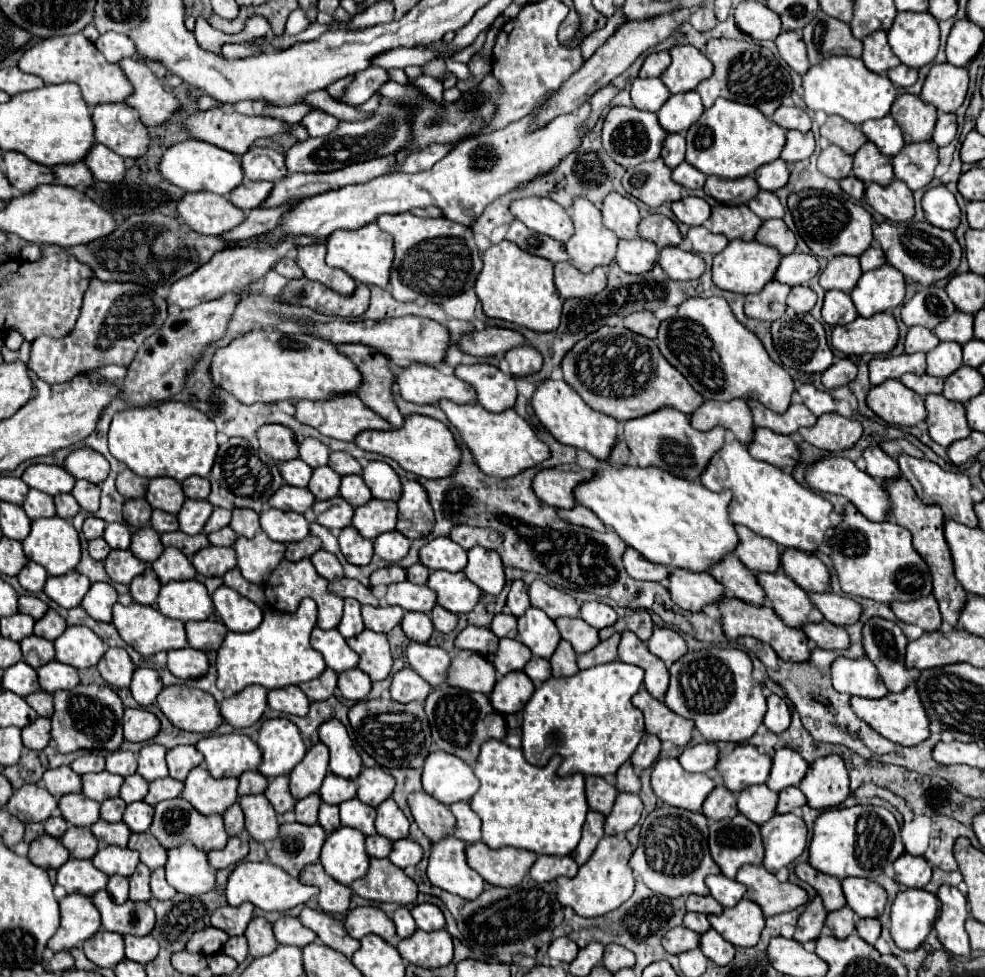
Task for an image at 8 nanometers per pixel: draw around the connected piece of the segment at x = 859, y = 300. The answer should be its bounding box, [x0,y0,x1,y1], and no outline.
[850,264,906,318]

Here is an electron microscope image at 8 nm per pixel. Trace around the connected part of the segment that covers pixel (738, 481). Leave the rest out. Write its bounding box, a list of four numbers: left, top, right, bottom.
[700,440,832,552]

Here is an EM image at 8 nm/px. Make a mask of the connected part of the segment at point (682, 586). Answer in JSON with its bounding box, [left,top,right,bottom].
[668,568,724,612]

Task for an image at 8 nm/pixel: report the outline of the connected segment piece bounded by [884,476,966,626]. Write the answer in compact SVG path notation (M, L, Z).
M896 476L892 480L884 482L884 490L890 496L890 518L904 526L906 530L910 530L912 534L912 544L914 548L920 552L920 556L926 560L930 572L932 572L932 580L934 580L934 596L940 604L940 612L942 618L948 620L952 626L956 626L958 622L958 608L962 608L962 600L966 600L966 590L958 584L958 580L954 578L954 568L952 568L952 560L950 560L950 550L946 548L946 540L942 536L942 524L944 524L944 514L940 510L938 504L924 504L914 488L910 486L910 482L904 480L904 476Z

